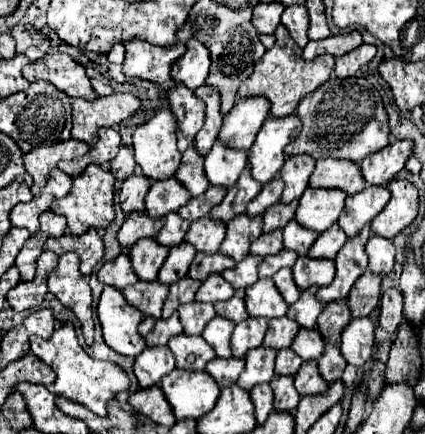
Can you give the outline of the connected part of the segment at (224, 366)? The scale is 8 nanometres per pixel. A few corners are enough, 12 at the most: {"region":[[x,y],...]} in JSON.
{"region":[[214,357],[206,371],[220,387],[234,383],[244,359]]}

